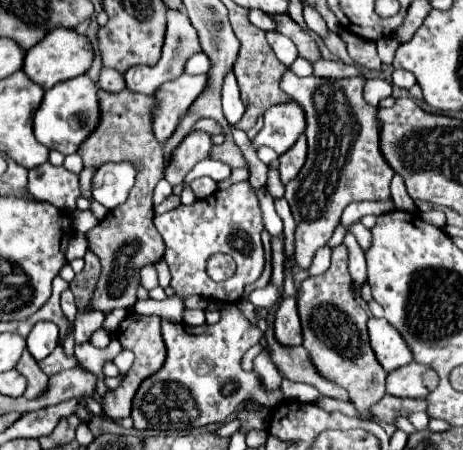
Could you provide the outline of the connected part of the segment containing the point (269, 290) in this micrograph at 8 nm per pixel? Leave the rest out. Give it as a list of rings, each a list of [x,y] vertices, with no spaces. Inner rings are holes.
[[[267,284],[261,290],[253,290],[249,294],[249,300],[253,302],[255,308],[273,308],[281,300],[281,292],[279,292],[279,288],[275,284]]]

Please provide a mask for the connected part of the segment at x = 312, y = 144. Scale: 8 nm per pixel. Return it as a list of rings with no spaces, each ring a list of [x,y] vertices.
[[[287,72],[281,88],[305,110],[305,136],[309,144],[307,162],[301,172],[287,182],[285,200],[297,222],[295,232],[295,264],[309,268],[315,252],[323,248],[339,224],[345,206],[357,200],[385,201],[389,198],[389,182],[393,168],[387,164],[379,148],[377,108],[363,100],[365,78],[299,78]]]

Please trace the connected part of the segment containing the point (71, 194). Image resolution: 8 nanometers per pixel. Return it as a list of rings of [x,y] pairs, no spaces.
[[[45,162],[29,170],[27,192],[37,200],[53,202],[57,208],[73,212],[77,208],[77,198],[81,198],[79,176],[63,166],[57,168]]]

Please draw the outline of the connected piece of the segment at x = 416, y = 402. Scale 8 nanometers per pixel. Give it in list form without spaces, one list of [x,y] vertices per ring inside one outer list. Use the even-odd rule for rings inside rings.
[[[385,394],[377,404],[369,408],[375,420],[381,420],[387,424],[393,424],[397,416],[409,416],[415,410],[427,410],[427,400],[425,398],[397,398],[397,396]]]

